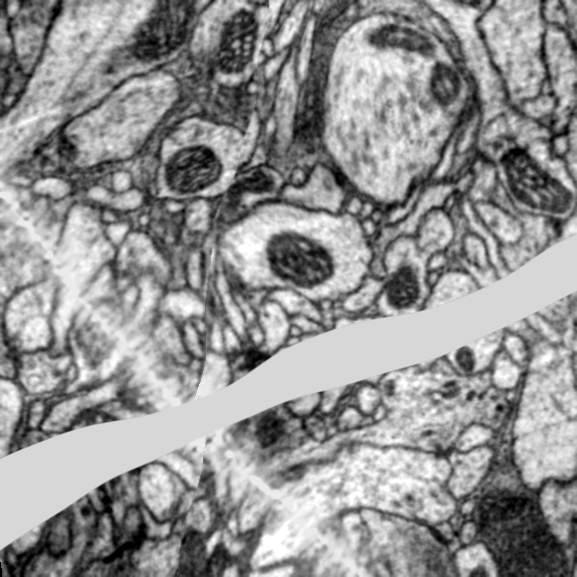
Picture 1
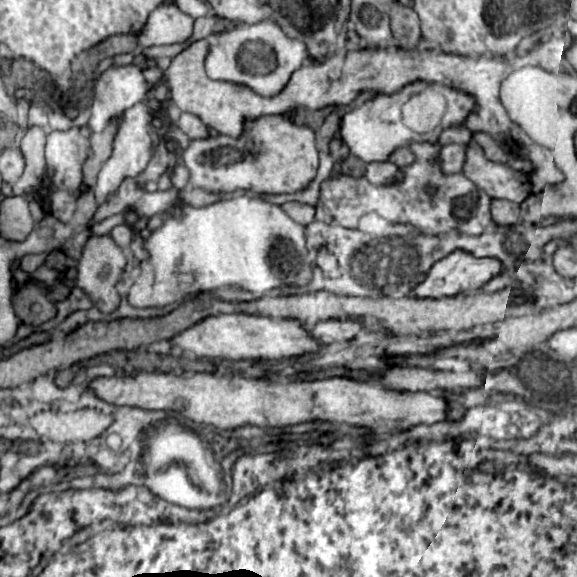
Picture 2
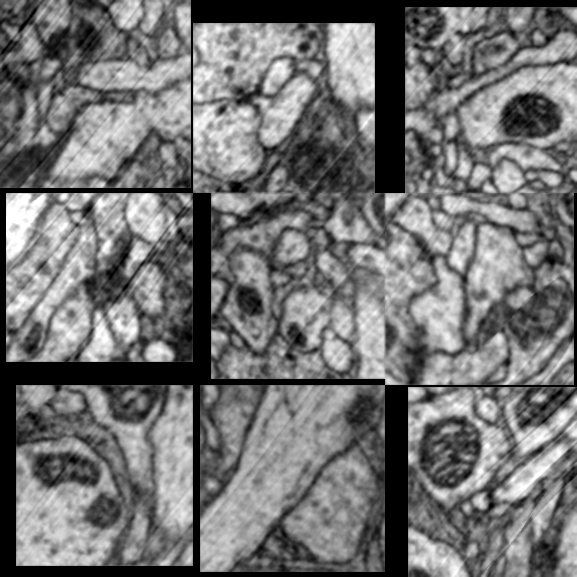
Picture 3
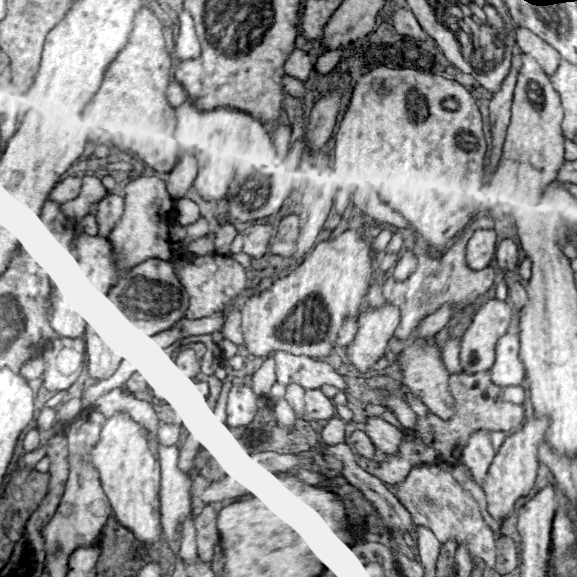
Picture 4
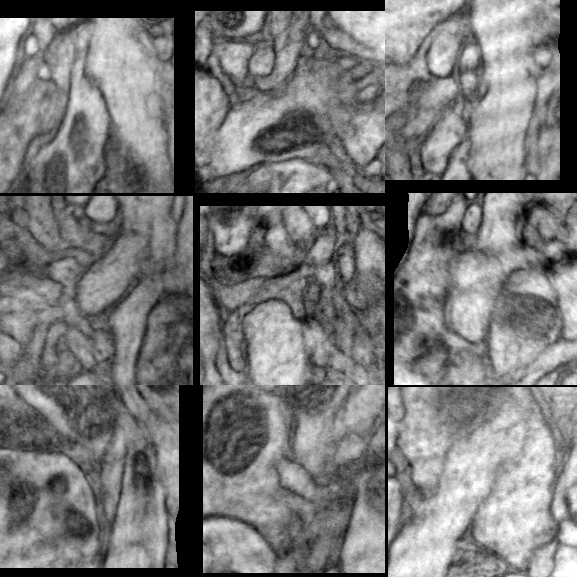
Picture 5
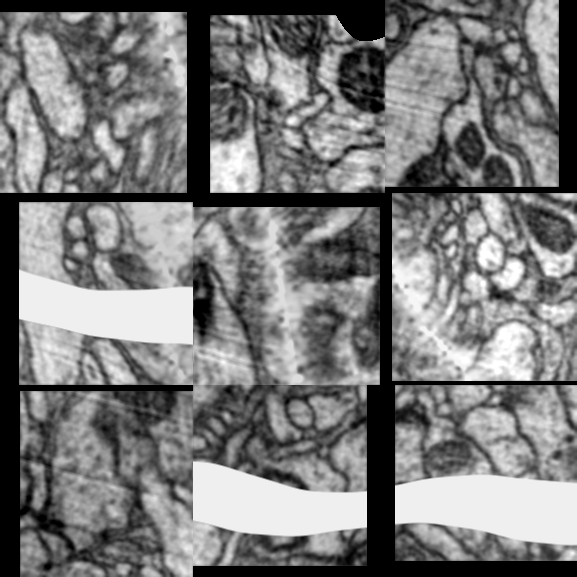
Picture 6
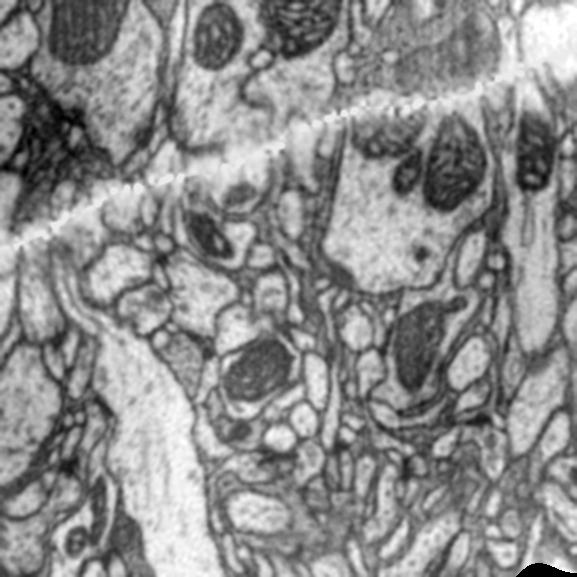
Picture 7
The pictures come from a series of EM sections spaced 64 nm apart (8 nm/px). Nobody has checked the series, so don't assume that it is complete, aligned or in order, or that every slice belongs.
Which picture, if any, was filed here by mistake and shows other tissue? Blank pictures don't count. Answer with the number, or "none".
2

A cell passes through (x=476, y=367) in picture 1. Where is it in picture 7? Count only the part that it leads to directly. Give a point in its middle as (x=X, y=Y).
(x=471, y=365)

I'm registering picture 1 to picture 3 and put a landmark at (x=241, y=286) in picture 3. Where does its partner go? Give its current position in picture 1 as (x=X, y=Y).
(x=396, y=282)

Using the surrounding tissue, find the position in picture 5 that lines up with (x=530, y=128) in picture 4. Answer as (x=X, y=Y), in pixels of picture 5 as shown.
(x=138, y=504)

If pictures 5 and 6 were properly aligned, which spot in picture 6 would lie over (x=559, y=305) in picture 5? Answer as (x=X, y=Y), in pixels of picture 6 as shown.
(x=422, y=452)

